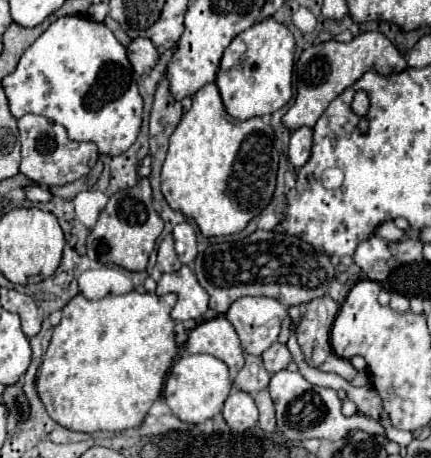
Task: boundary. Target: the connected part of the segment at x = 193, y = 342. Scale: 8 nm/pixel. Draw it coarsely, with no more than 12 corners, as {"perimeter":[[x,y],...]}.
{"perimeter":[[223,315],[189,333],[187,351],[219,357],[231,379],[245,351]]}

